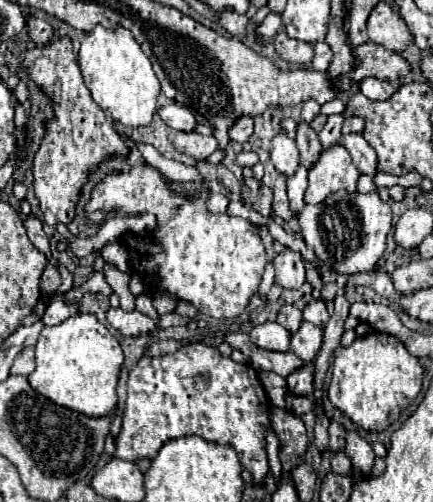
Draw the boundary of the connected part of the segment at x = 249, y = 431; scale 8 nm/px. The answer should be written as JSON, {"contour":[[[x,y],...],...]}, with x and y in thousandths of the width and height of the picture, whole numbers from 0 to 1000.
{"contour":[[[430,683],[406,703],[370,711],[328,711],[319,727],[300,739],[296,751],[296,791],[286,811],[282,859],[268,871],[263,910],[286,918],[319,918],[328,910],[356,914],[365,894],[406,871],[457,867],[476,878],[508,886],[531,886],[559,930],[582,942],[582,966],[610,966],[610,954],[624,938],[614,906],[614,863],[628,859],[624,847],[624,795],[614,791],[610,767],[600,763],[596,739],[577,723],[540,723],[531,711],[508,707],[494,687],[476,683]]]}

